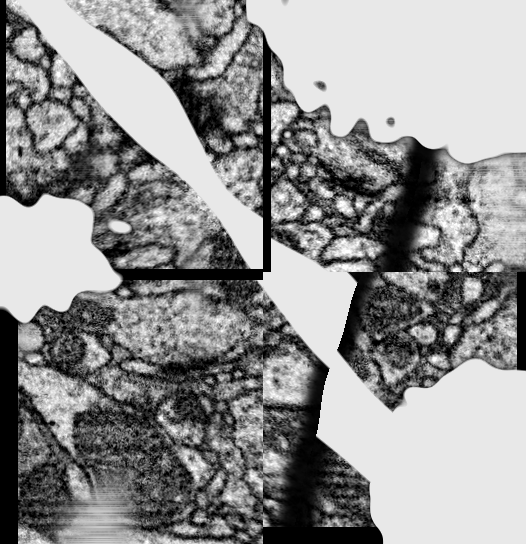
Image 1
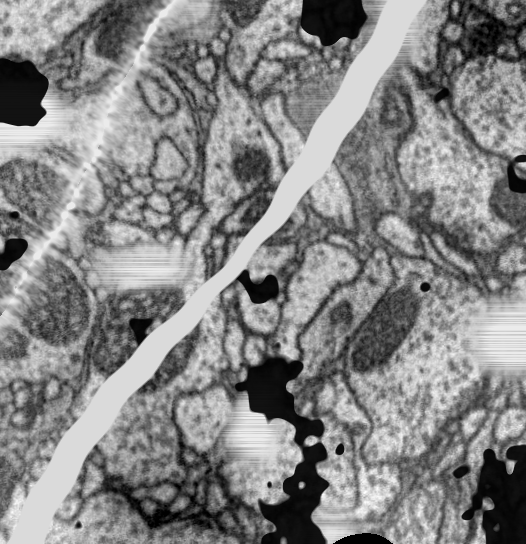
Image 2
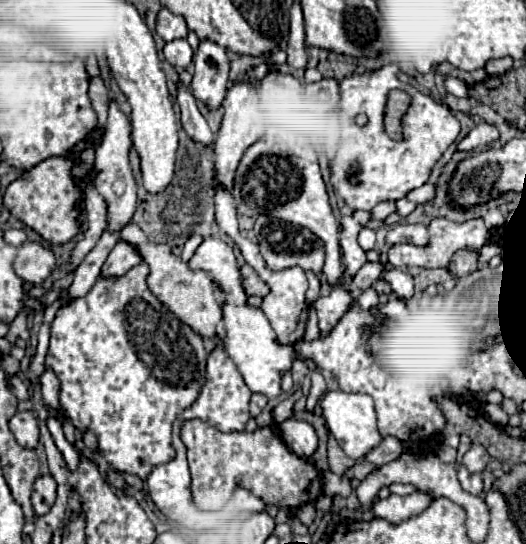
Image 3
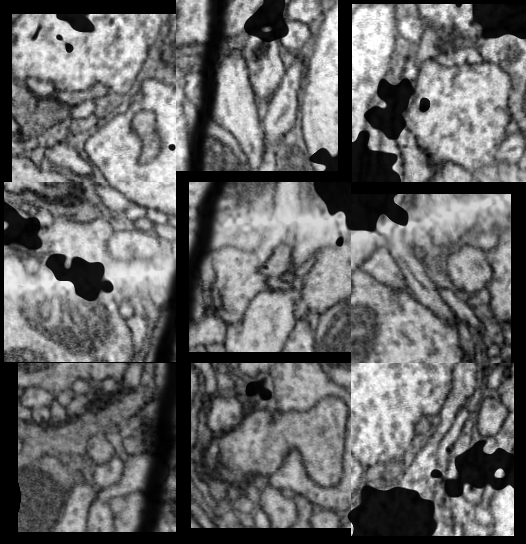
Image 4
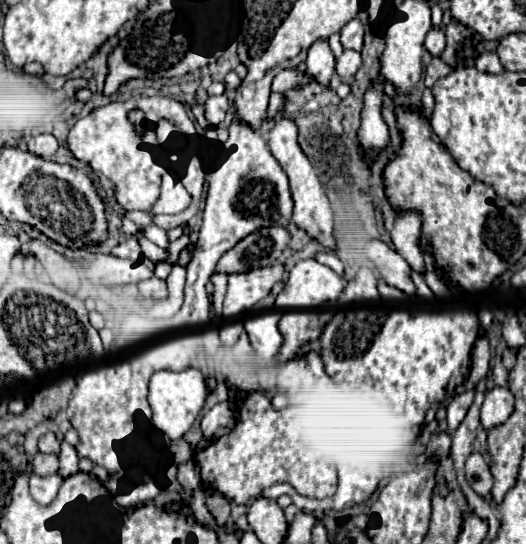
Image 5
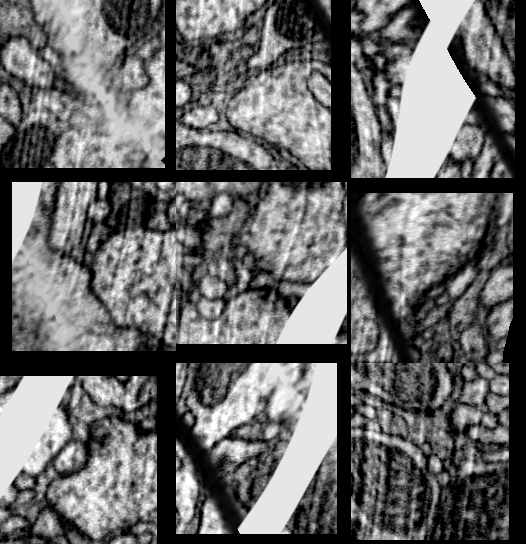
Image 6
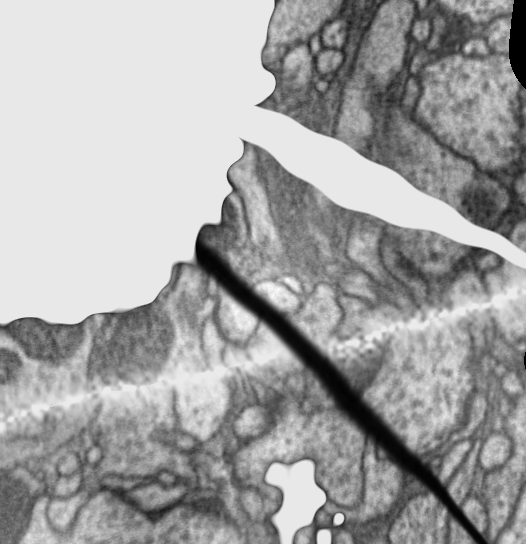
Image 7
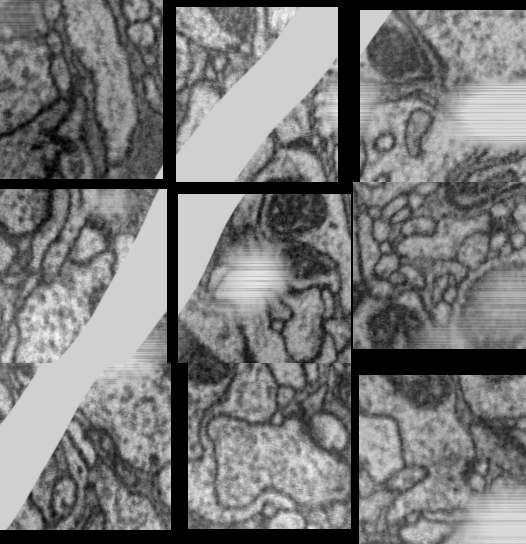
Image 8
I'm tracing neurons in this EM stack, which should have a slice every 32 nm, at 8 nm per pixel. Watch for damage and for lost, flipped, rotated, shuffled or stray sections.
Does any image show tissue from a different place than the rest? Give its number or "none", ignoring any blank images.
1

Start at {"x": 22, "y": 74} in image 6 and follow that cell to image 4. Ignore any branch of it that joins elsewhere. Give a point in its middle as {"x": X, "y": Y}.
{"x": 384, "y": 269}

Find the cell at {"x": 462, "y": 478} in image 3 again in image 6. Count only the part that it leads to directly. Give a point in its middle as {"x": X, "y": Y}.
{"x": 214, "y": 289}

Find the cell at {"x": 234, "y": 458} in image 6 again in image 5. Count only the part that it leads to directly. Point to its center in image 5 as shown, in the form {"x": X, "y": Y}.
{"x": 277, "y": 100}

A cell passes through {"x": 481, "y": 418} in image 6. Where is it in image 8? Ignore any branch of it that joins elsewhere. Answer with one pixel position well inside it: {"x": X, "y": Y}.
{"x": 449, "y": 234}

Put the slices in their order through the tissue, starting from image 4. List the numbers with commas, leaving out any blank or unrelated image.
4, 3, 8, 7, 5, 2, 6

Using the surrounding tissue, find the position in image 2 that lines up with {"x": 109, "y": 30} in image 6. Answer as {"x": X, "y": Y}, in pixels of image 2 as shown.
{"x": 495, "y": 219}

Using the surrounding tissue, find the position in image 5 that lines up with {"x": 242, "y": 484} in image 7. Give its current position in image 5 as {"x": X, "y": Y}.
{"x": 209, "y": 488}

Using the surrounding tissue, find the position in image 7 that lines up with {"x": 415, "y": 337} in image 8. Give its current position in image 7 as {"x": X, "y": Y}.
{"x": 124, "y": 344}

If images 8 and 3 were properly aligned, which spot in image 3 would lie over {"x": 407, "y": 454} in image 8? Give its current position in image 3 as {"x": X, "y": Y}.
{"x": 380, "y": 429}

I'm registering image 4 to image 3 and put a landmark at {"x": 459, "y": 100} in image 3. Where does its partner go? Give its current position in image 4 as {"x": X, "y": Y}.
{"x": 84, "y": 119}

